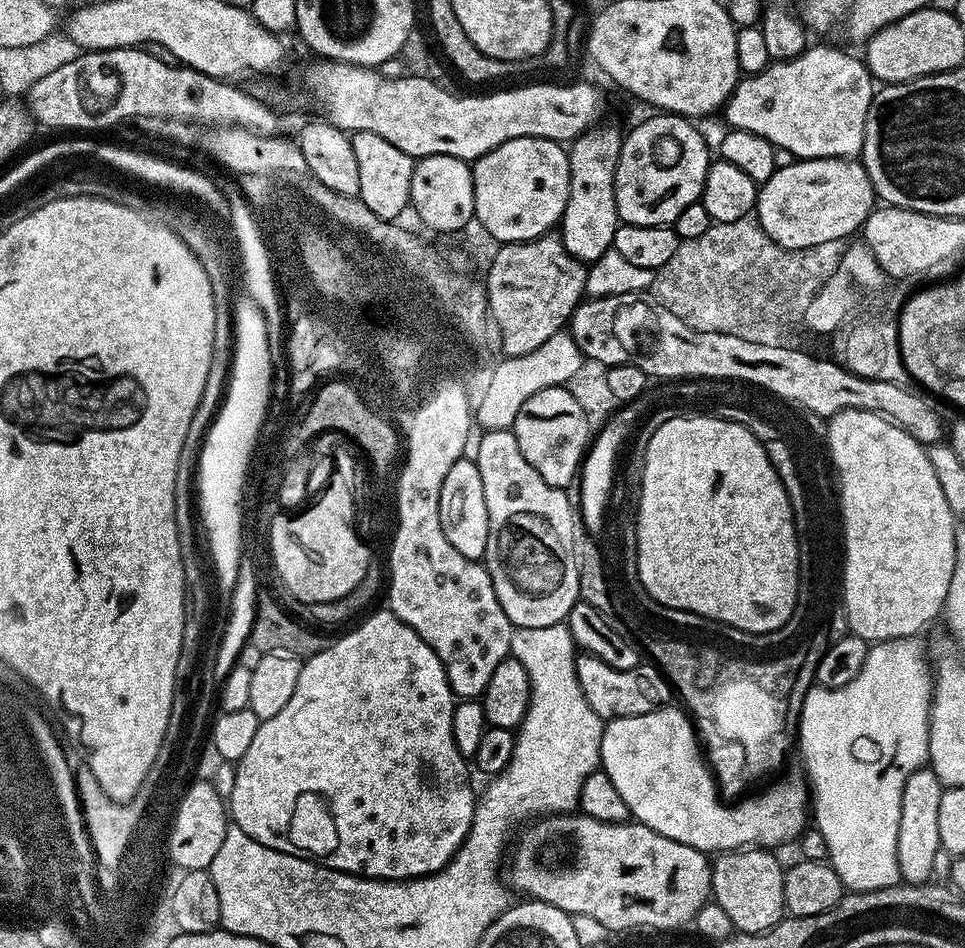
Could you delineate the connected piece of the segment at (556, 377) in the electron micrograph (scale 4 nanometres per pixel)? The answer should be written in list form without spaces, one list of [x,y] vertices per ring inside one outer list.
[[[553,338],[542,342],[542,346],[538,346],[538,350],[530,354],[501,359],[501,364],[491,369],[493,377],[486,395],[481,404],[474,408],[475,423],[480,424],[484,430],[511,429],[526,398],[534,398],[534,394],[547,388],[567,385],[568,380],[574,378],[574,373],[578,371],[580,360],[560,360],[558,341],[559,339]]]

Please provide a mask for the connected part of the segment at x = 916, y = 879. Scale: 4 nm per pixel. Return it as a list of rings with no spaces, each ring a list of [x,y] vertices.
[[[930,766],[909,772],[906,786],[902,790],[902,810],[898,822],[898,866],[900,875],[909,884],[923,884],[929,879],[936,855],[942,849],[938,838],[938,805],[942,803],[944,785]]]

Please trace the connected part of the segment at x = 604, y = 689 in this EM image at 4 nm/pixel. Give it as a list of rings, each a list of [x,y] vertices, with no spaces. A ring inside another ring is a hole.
[[[587,654],[577,655],[578,686],[582,686],[582,694],[586,694],[586,702],[590,702],[590,710],[594,710],[594,714],[598,714],[601,720],[607,722],[627,716],[641,716],[671,705],[674,700],[674,689],[668,683],[664,673],[655,666],[644,667],[637,666],[630,670],[618,670],[614,666],[602,662],[602,658],[594,658]]]

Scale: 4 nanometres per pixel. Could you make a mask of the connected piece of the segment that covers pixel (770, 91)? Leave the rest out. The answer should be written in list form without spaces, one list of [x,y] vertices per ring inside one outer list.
[[[810,46],[800,56],[796,56],[792,60],[777,60],[769,63],[767,68],[762,69],[758,73],[745,75],[740,83],[732,92],[727,104],[722,109],[722,116],[728,119],[727,127],[737,132],[753,132],[762,138],[766,138],[769,142],[776,145],[782,150],[790,150],[790,154],[796,160],[817,160],[818,158],[856,158],[863,153],[864,150],[864,131],[866,130],[866,118],[868,111],[872,105],[872,97],[874,95],[874,77],[868,70],[868,65],[864,63],[859,55],[851,56],[848,52],[843,52],[840,48],[816,48]]]

